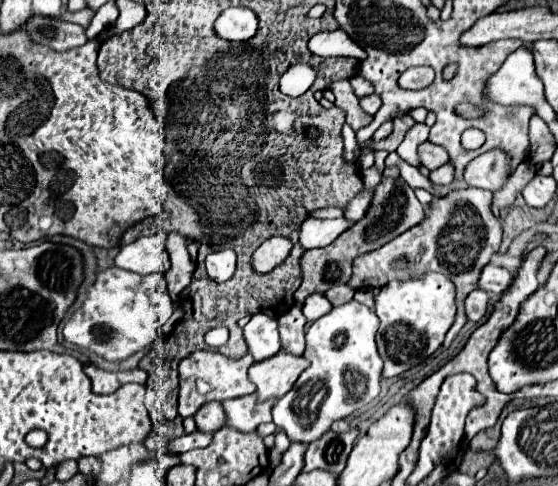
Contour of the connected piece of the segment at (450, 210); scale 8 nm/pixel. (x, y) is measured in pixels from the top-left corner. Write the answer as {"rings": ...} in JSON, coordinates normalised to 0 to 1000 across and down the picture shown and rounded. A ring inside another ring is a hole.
{"rings":[[[860,387],[810,391],[799,403],[789,403],[785,412],[778,407],[763,424],[763,444],[753,461],[728,473],[692,506],[656,527],[642,527],[634,535],[634,564],[624,584],[634,597],[645,597],[645,593],[685,593],[699,576],[735,576],[742,572],[742,564],[756,568],[763,560],[789,560],[803,568],[817,588],[817,630],[821,630],[814,667],[799,683],[796,700],[796,712],[806,712],[806,704],[835,663],[832,613],[853,593],[860,556],[878,539],[882,523],[896,510],[900,453],[882,440],[878,420],[882,420],[882,395]],[[710,527],[731,527],[738,535],[738,560],[703,556],[703,531]]]}

